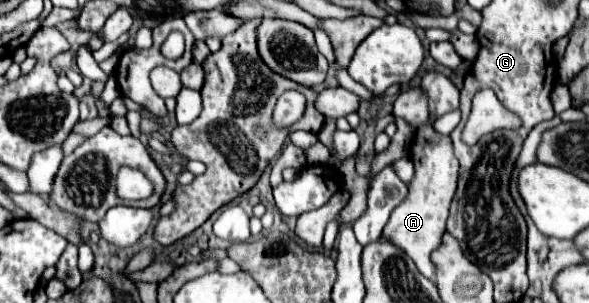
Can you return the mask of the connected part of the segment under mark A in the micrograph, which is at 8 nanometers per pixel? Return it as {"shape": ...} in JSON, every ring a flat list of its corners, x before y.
{"shape":[[433,119,429,121,429,125,425,125,425,129,421,129,421,133,417,133,417,141,409,149,409,157,415,163,415,177,409,183,409,195,399,207,395,207,389,223,383,229,383,235,397,243,397,247,405,249,405,253,415,261,415,265,419,265,421,275,425,275,427,279,433,279,437,273,437,267,431,261,431,253,441,245,449,205,457,189,459,171,459,161,453,153,451,139,439,135,431,127,431,123]]}

